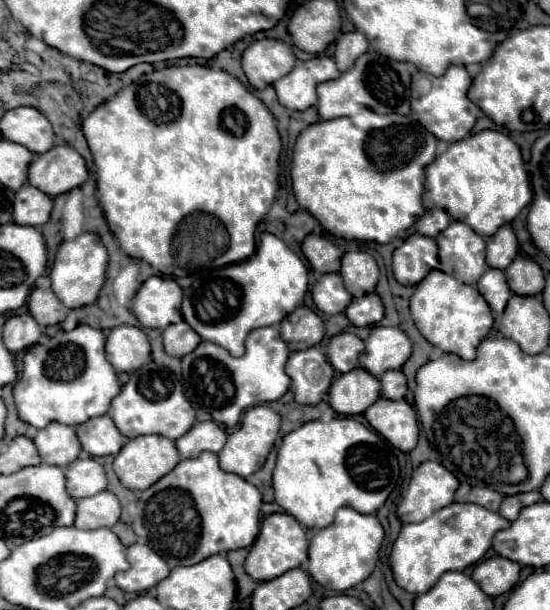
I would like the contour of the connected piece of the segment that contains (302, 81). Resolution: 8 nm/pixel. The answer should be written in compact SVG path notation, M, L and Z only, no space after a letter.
M318 56L294 66L290 74L280 78L272 86L276 88L282 106L290 110L306 110L316 104L316 86L320 82L338 78L338 74L340 72L332 58Z

